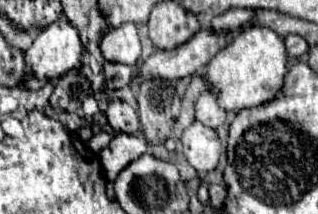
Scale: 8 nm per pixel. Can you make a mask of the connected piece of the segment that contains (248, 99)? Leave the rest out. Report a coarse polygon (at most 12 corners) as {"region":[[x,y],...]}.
{"region":[[242,31],[204,67],[224,111],[262,105],[286,73],[282,39]]}

